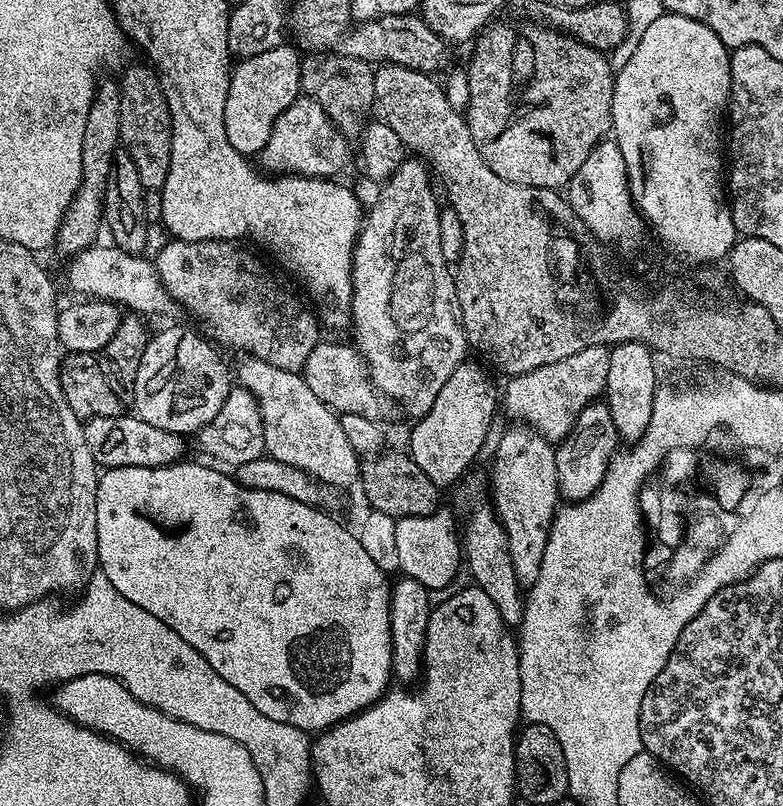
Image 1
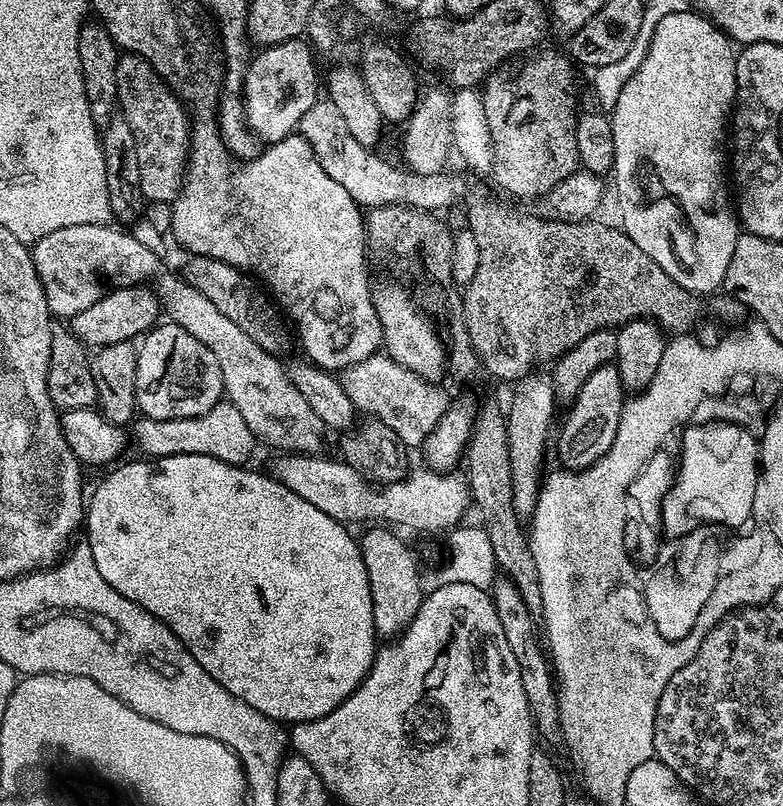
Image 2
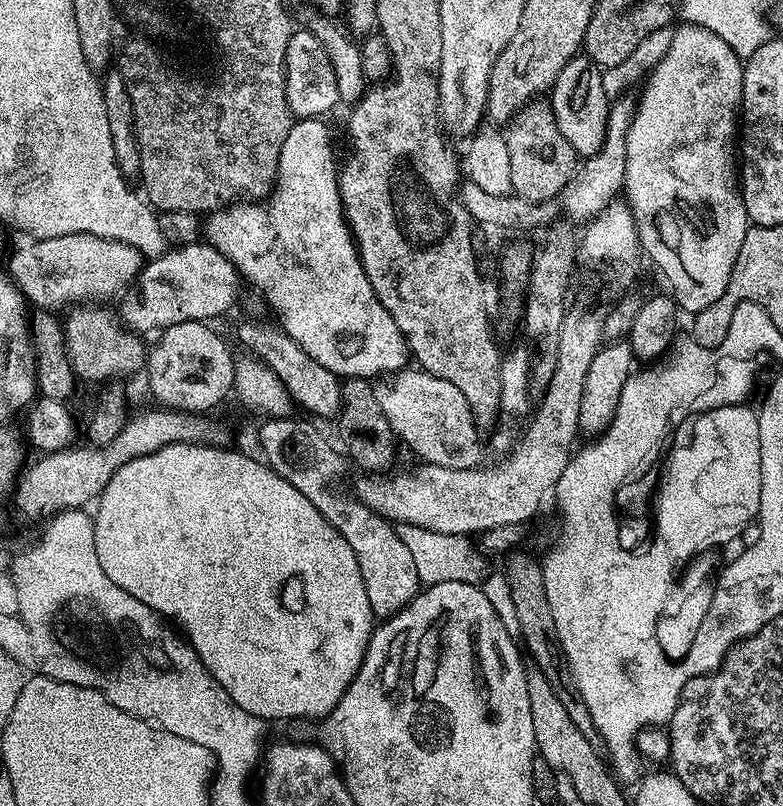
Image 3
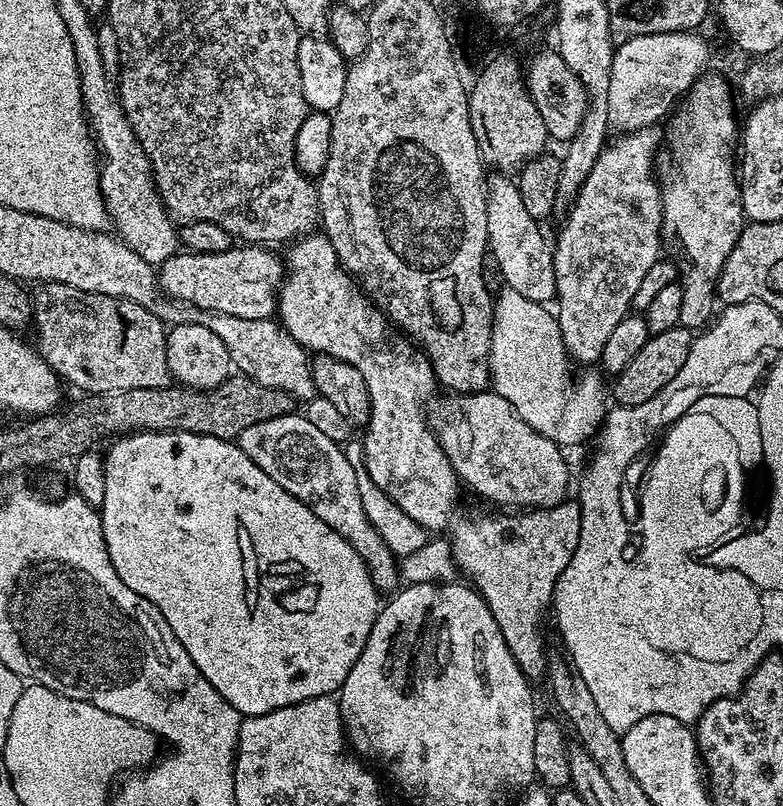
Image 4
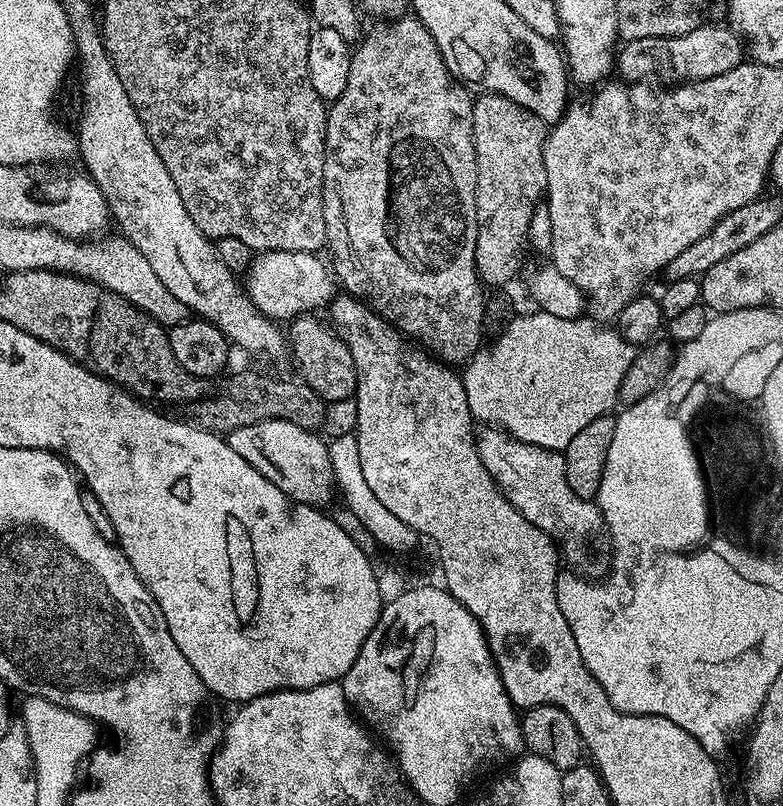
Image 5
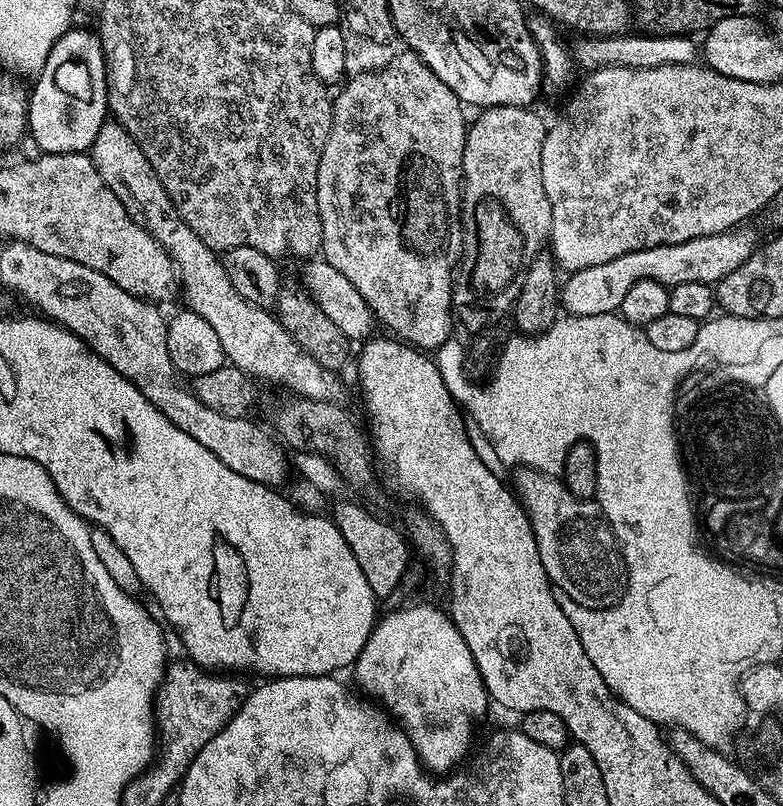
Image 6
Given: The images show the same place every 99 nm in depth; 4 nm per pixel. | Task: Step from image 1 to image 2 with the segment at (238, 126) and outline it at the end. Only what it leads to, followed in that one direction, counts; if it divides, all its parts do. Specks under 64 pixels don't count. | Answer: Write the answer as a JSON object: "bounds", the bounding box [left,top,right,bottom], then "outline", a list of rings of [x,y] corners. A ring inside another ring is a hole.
{"bounds":[244,39,322,145],"outline":[[[307,39],[282,41],[258,52],[244,75],[244,116],[248,119],[248,129],[257,140],[270,145],[299,129],[302,114],[306,114],[321,95],[322,76],[316,73],[318,60]]]}

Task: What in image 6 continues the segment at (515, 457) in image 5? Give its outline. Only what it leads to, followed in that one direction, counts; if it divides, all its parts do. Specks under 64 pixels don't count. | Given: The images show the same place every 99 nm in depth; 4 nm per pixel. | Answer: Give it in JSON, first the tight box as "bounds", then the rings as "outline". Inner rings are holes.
{"bounds":[514,467,626,608],"outline":[[[517,467],[514,491],[528,514],[528,521],[538,542],[538,554],[542,558],[542,566],[549,580],[561,593],[568,595],[573,604],[581,604],[587,608],[612,608],[624,594],[626,587],[626,567],[619,549],[615,533],[608,523],[607,517],[600,511],[595,499],[579,500],[567,489],[560,476],[548,476],[533,468]]]}

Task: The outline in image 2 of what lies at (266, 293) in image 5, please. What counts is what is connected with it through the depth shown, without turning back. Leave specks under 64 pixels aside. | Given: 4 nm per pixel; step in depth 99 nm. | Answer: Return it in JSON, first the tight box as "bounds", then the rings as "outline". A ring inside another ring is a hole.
{"bounds":[70,284,161,350],"outline":[[[131,284],[128,288],[113,288],[86,310],[71,316],[70,327],[81,344],[85,346],[93,344],[93,349],[99,350],[111,344],[127,340],[135,341],[143,337],[161,319],[161,316],[160,300],[156,297],[155,291],[144,284]]]}

